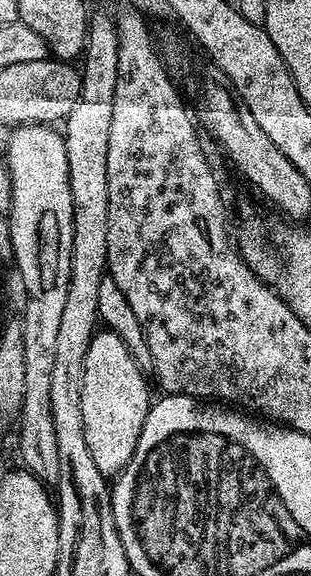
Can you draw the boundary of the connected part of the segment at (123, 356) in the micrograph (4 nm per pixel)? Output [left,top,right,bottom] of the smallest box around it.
[83,329,151,477]

